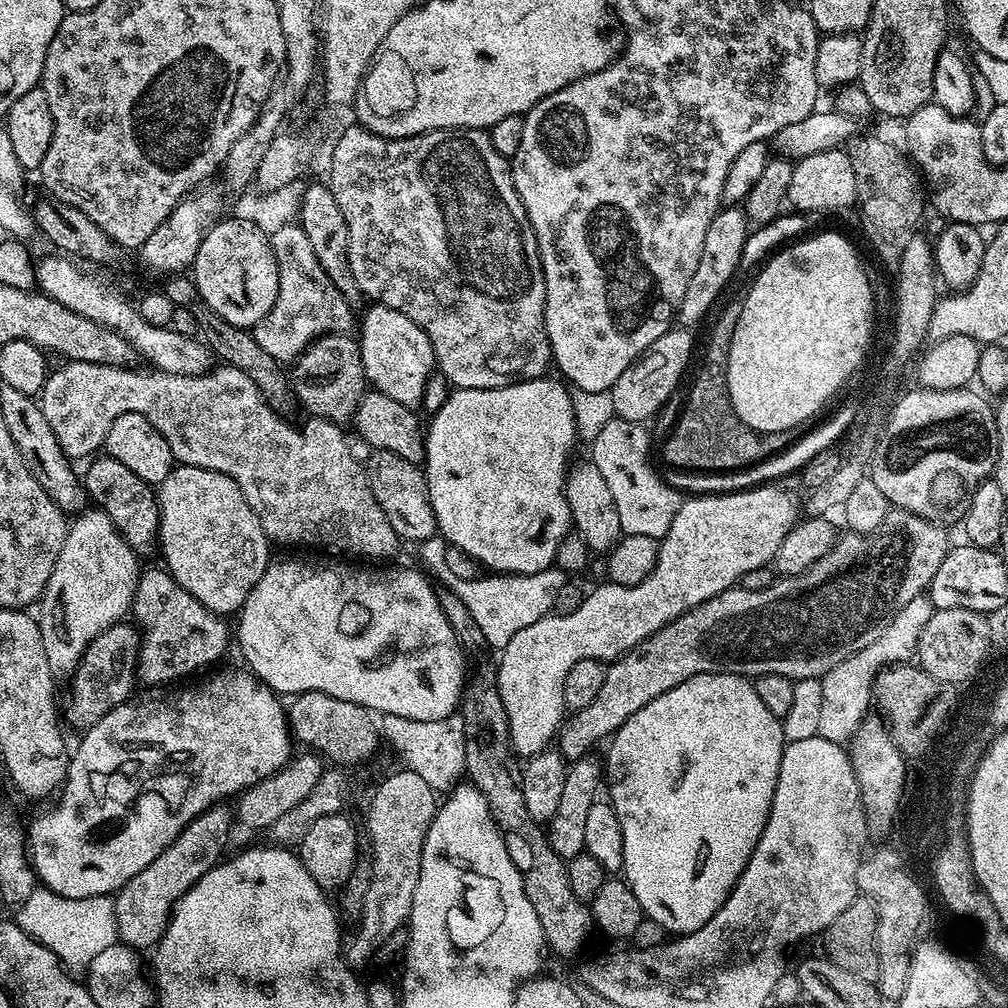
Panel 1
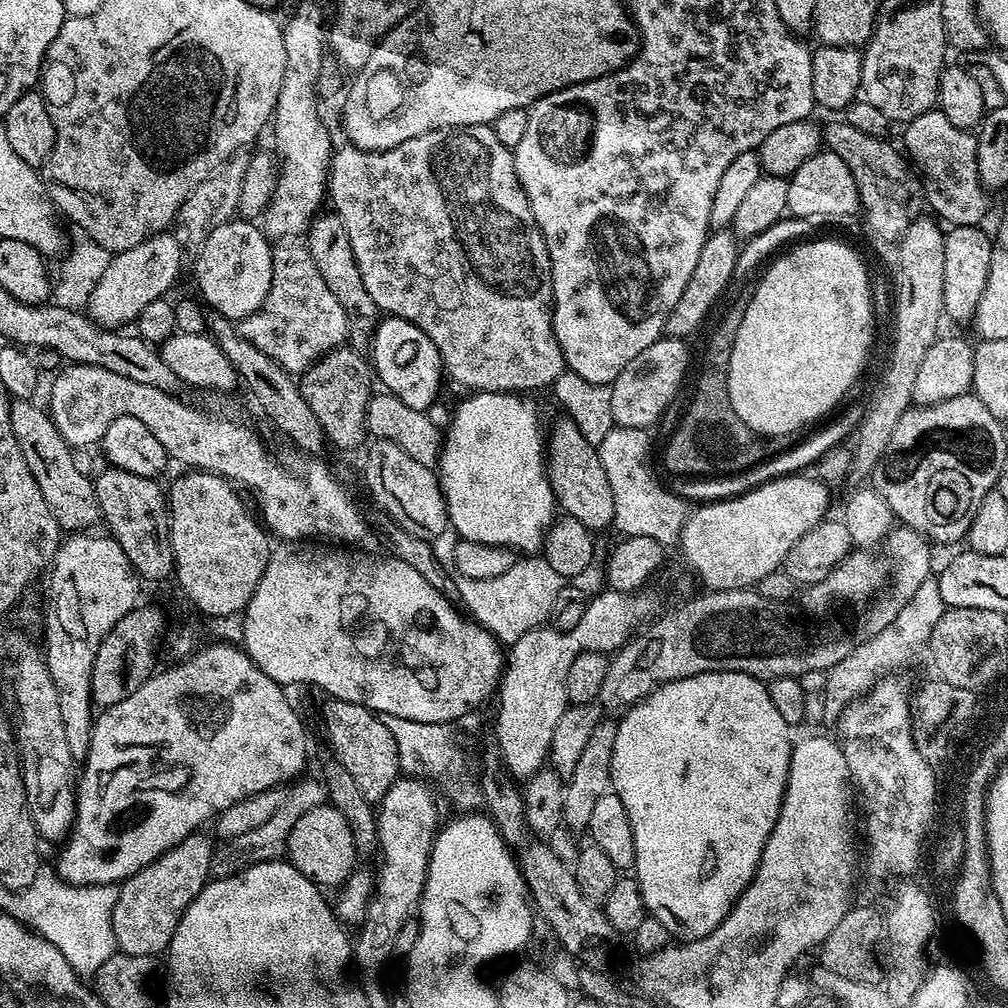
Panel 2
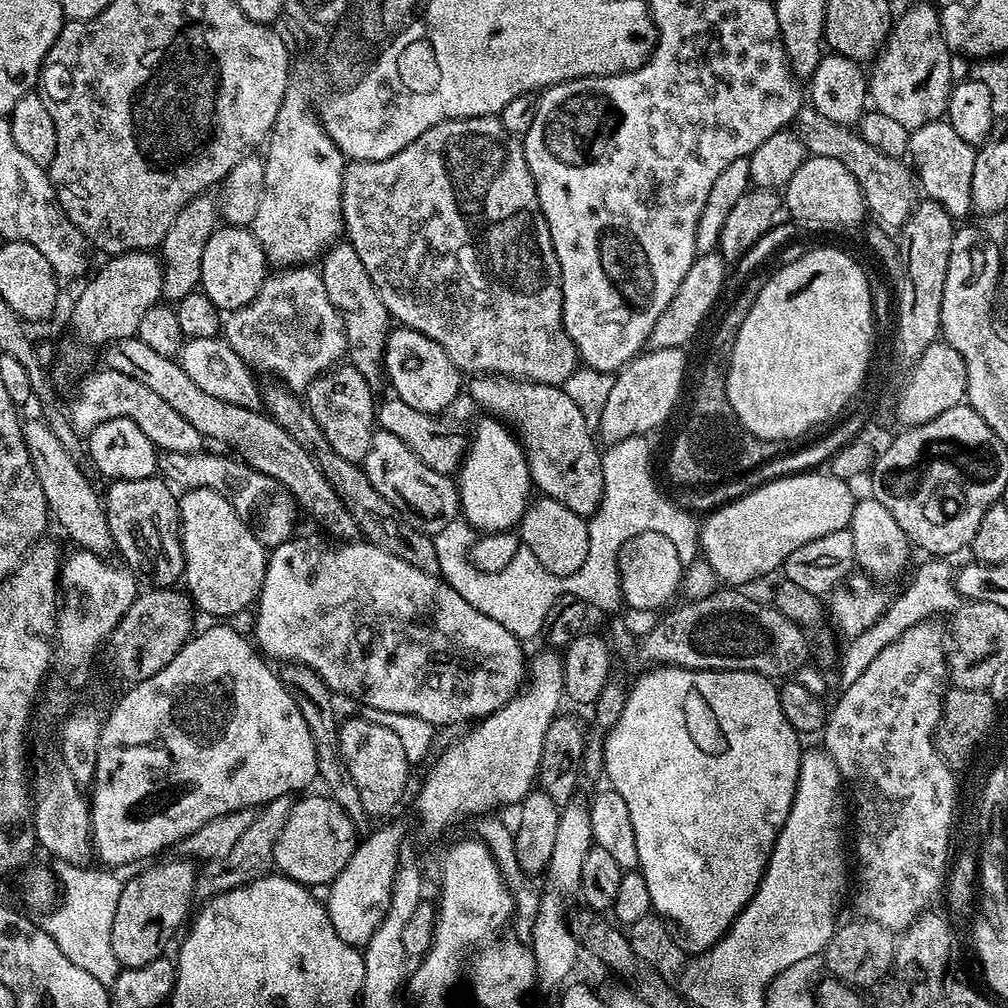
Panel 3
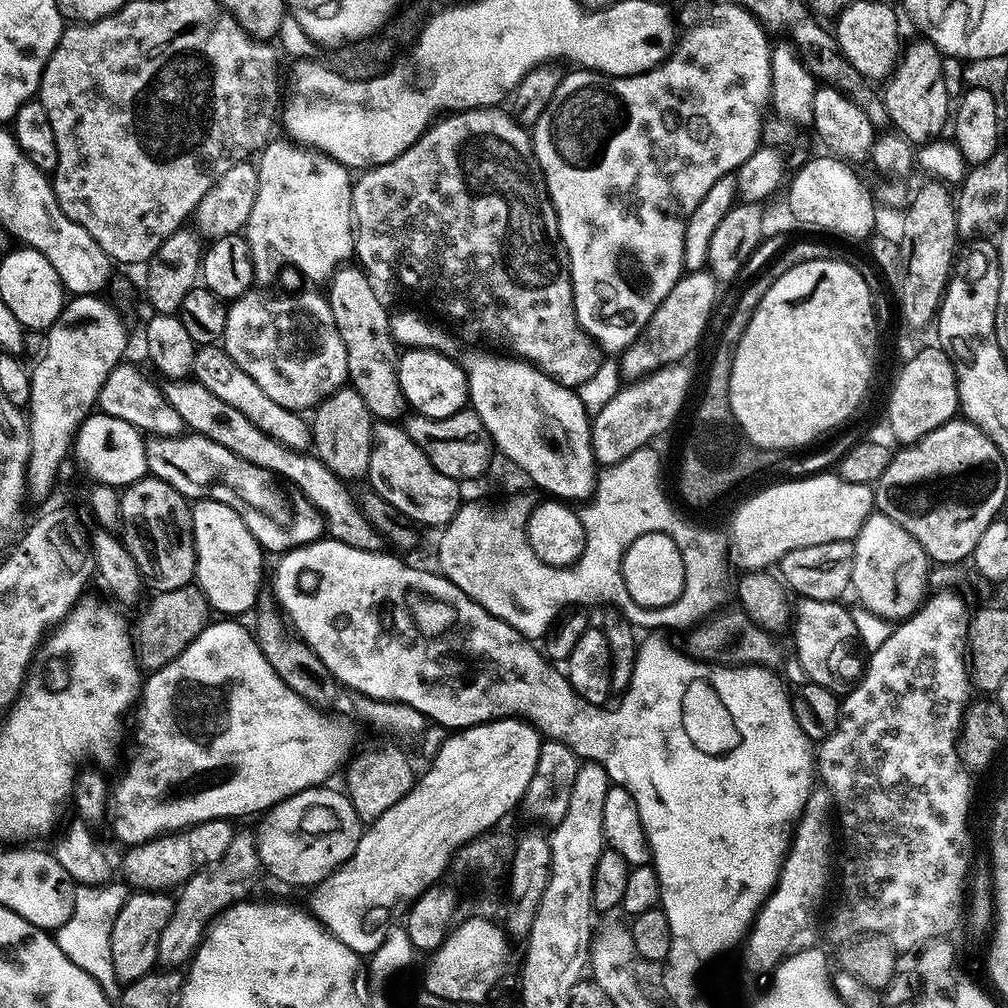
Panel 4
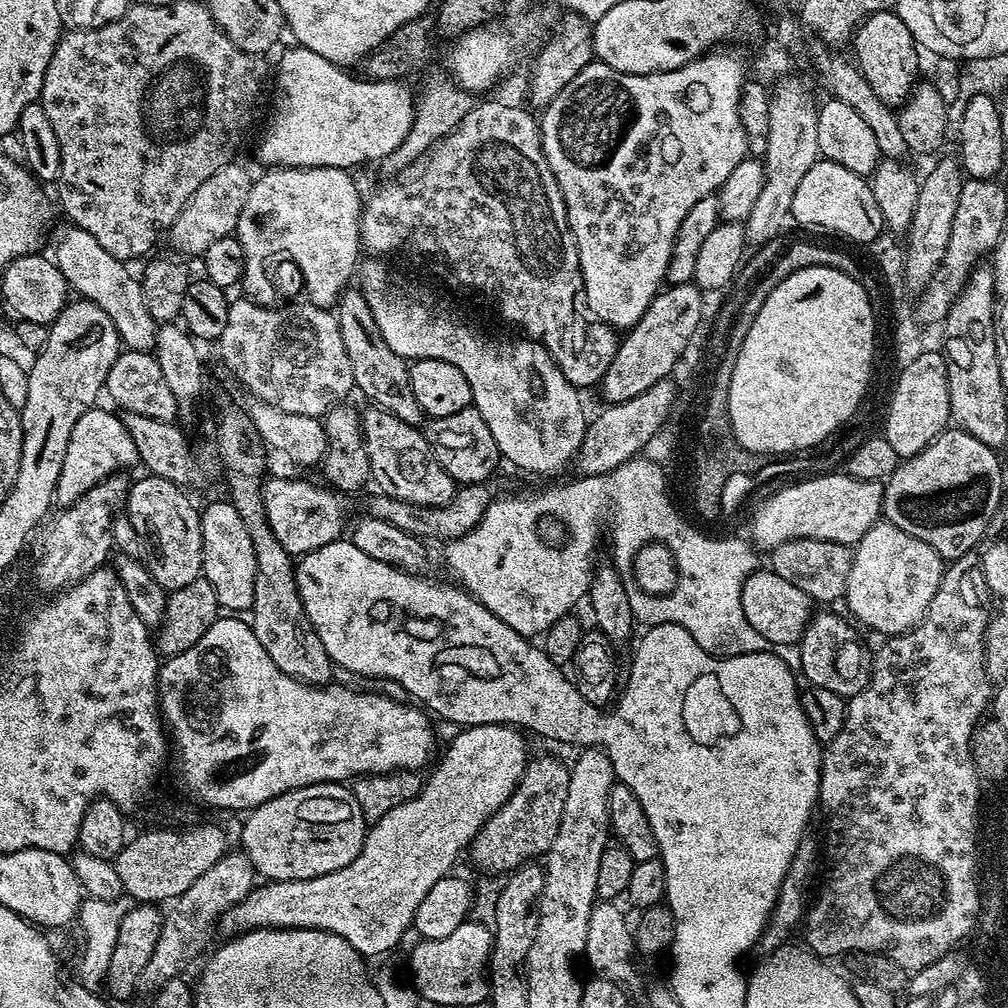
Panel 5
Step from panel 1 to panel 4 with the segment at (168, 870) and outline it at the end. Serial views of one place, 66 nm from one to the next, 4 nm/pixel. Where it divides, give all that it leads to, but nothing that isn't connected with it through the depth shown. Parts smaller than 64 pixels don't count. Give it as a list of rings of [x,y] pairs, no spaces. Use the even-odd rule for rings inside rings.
[[[136,890],[129,895],[122,910],[118,910],[118,918],[114,918],[114,930],[110,934],[110,958],[114,958],[114,974],[121,985],[142,978],[147,972],[151,972],[157,967],[158,944],[162,938],[162,930],[166,930],[166,924],[172,917],[173,905],[173,897],[167,891]]]

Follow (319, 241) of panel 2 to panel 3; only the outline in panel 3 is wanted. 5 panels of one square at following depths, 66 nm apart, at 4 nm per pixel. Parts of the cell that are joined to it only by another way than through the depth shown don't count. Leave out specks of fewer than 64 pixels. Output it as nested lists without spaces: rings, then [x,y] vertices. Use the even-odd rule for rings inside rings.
[[[337,242],[319,257],[318,271],[322,278],[322,286],[326,286],[326,295],[342,318],[342,326],[346,330],[347,361],[354,366],[368,385],[373,388],[383,383],[383,361],[385,343],[394,321],[388,315],[386,306],[382,306],[382,298],[378,298],[378,290],[374,282],[370,282],[370,274],[366,274],[366,266],[362,266],[362,258],[358,258],[358,250],[347,242]]]

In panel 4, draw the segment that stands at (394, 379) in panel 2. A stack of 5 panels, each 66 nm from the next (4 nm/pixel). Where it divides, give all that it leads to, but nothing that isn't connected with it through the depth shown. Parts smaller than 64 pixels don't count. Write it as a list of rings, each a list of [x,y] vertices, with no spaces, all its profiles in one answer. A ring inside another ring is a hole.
[[[405,347],[399,353],[397,362],[398,384],[404,395],[407,407],[417,416],[426,418],[450,418],[450,414],[465,411],[468,399],[468,375],[459,363],[452,361],[447,352],[435,352],[432,348]]]

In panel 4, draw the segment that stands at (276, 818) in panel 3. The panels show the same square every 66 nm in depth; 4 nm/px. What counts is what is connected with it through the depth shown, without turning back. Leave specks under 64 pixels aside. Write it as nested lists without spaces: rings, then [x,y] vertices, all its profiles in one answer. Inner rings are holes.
[[[237,831],[236,837],[230,842],[230,847],[218,862],[210,862],[202,870],[198,870],[179,889],[172,908],[172,917],[162,930],[162,938],[158,944],[158,961],[165,969],[172,970],[181,964],[187,965],[192,959],[192,953],[204,941],[204,933],[208,925],[231,904],[239,904],[249,899],[256,879],[262,876],[260,854],[256,845],[255,835],[250,831]]]

